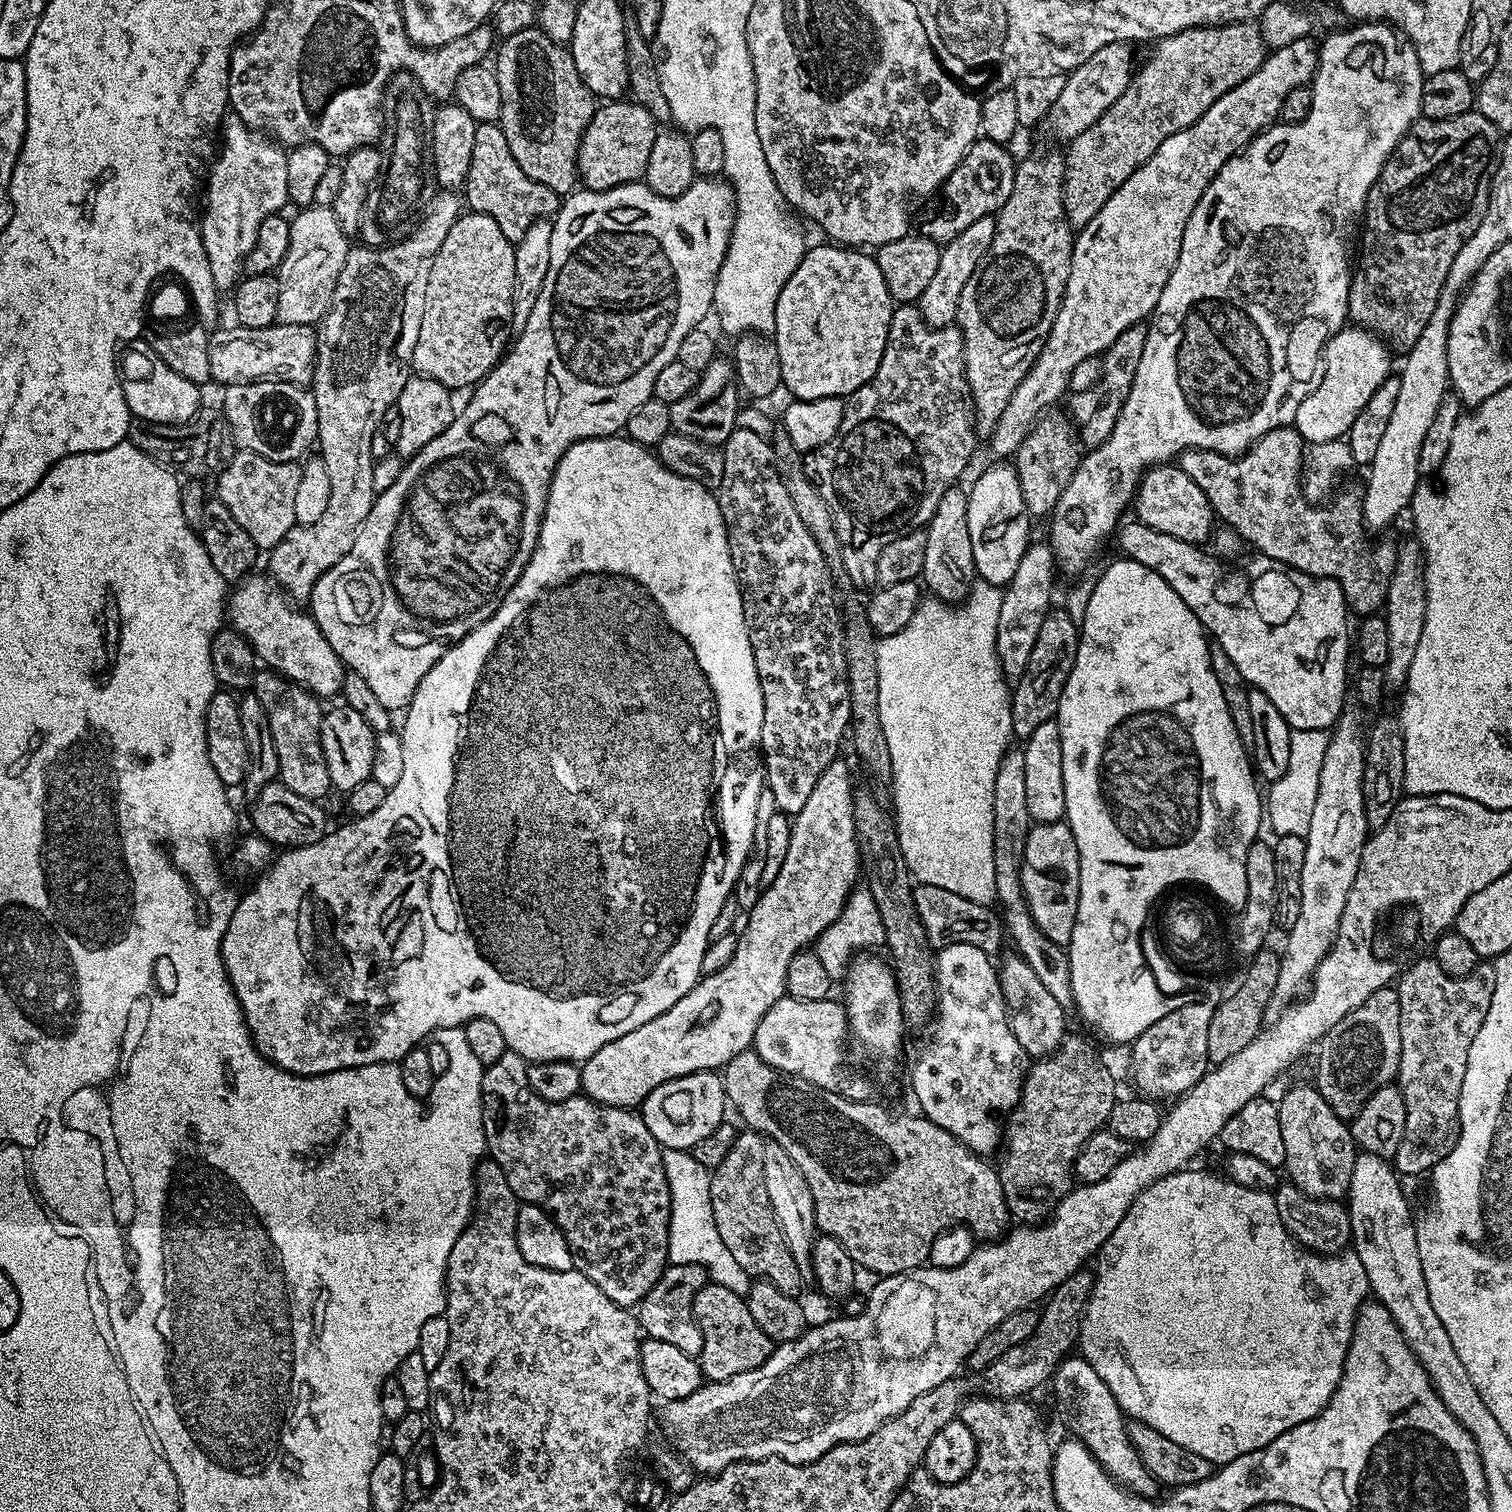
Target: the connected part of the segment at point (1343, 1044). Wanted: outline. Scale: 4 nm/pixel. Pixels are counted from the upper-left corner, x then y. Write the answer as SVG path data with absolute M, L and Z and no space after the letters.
M1395 987L1374 990L1362 1006L1350 1010L1338 1026L1319 1041L1320 1061L1316 1064L1314 1087L1346 1122L1351 1122L1364 1103L1384 1084L1393 1083L1400 1070L1400 1007Z

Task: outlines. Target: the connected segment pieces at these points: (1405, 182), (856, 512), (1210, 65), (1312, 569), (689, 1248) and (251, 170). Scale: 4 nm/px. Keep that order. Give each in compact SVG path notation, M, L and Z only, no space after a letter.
M1475 110L1449 120L1425 120L1421 118L1413 124L1407 136L1403 136L1398 142L1398 146L1392 152L1392 157L1384 164L1384 168L1378 174L1378 178L1369 190L1364 203L1362 231L1358 236L1360 257L1357 260L1355 257L1354 260L1350 294L1348 295L1348 320L1355 327L1366 328L1369 332L1378 334L1380 339L1391 345L1393 349L1396 347L1400 354L1407 354L1414 346L1414 342L1418 342L1418 338L1422 338L1422 330L1426 330L1426 322L1430 322L1430 314L1434 314L1434 306L1438 306L1440 301L1440 295L1446 282L1446 274L1450 274L1450 262L1454 262L1454 258L1458 254L1458 250L1462 250L1466 238L1470 238L1474 234L1474 230L1478 230L1478 222L1482 222L1482 214L1486 214L1492 175L1496 173L1496 167L1500 161L1501 147L1502 133L1490 122L1486 122L1486 118L1482 118L1482 114Z
M916 304L893 307L886 350L874 378L847 397L838 434L826 446L815 448L803 457L808 479L825 498L840 496L840 504L848 515L848 520L837 519L836 533L840 536L843 573L854 587L875 589L878 554L894 538L923 529L931 522L942 494L960 480L964 467L971 462L976 439L972 397L968 395L964 377L964 339L959 327L930 327Z
M1255 23L1209 24L1207 28L1182 30L1155 41L1152 57L1137 67L1134 79L1121 96L1111 104L1082 134L1067 145L1064 156L1064 216L1073 230L1079 230L1106 206L1106 202L1178 130L1186 130L1222 94L1234 90L1258 66L1262 66L1266 45Z
M1289 426L1270 430L1239 456L1223 456L1220 452L1189 448L1187 452L1180 453L1178 467L1196 485L1202 486L1202 494L1206 494L1217 517L1233 532L1237 532L1245 545L1253 544L1257 553L1274 558L1287 568L1337 580L1353 613L1360 612L1361 617L1379 613L1388 599L1388 583L1394 574L1397 545L1388 540L1381 544L1371 544L1368 541L1370 532L1364 527L1362 500L1357 493L1355 496L1352 492L1344 492L1333 504L1325 503L1323 506L1310 502L1302 487L1305 451L1306 441L1295 427Z
M667 1149L664 1152L664 1169L672 1195L672 1223L668 1225L668 1264L700 1264L708 1272L709 1281L734 1290L734 1294L747 1297L750 1277L738 1261L726 1250L714 1226L714 1214L710 1206L710 1182L712 1172L702 1162L692 1157L691 1151Z
M235 114L225 115L222 121L223 132L224 141L221 144L219 141L218 151L211 161L210 171L206 176L208 193L204 196L204 217L199 217L198 223L206 258L210 262L210 274L214 276L217 289L232 290L235 289L244 272L244 259L254 246L254 238L258 236L258 226L267 216L277 215L283 204L289 203L286 190L288 152L281 145L248 128Z

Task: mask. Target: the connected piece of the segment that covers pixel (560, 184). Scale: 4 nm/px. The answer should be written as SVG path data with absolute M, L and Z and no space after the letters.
M538 26L523 28L518 34L503 37L495 49L494 60L495 56L494 69L502 94L498 123L506 134L506 142L510 146L510 154L514 154L514 162L518 162L518 166L522 166L522 170L530 178L534 178L534 182L550 186L550 190L557 194L571 193L578 184L576 155L586 126L590 126L590 118L598 107L597 97L593 96L586 82L582 82L571 51L565 45L554 42L554 38L550 38Z

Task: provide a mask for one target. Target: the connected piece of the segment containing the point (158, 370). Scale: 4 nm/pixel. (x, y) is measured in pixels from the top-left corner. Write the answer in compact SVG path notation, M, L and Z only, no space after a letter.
M137 338L123 349L118 360L118 371L129 413L137 420L155 424L181 424L194 418L202 407L198 385L186 382L182 374L174 374L174 370L170 370L162 358L154 355L152 347L143 339Z

